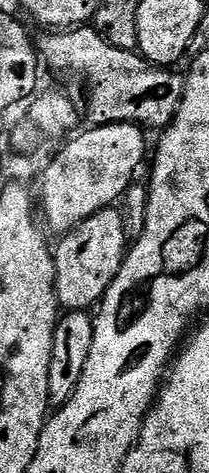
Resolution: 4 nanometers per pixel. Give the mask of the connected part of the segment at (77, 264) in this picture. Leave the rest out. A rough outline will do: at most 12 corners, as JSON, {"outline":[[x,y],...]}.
{"outline":[[105,207],[53,248],[63,312],[90,311],[128,250],[121,210]]}

